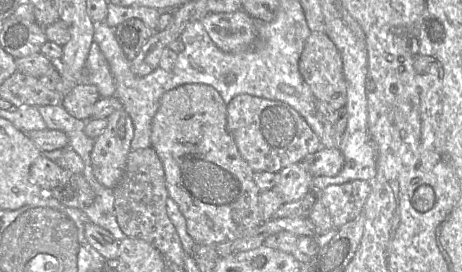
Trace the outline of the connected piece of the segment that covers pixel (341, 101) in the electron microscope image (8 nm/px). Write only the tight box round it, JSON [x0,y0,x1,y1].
[299,32,346,110]

